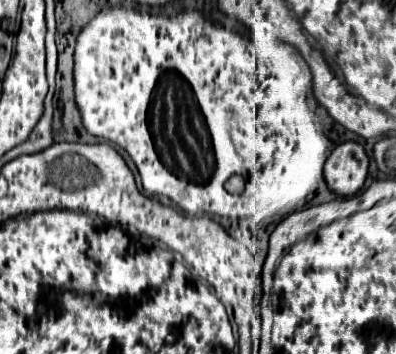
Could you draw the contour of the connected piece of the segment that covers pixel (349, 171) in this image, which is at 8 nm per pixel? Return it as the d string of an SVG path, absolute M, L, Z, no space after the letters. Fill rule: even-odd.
M345 141L331 151L325 161L325 183L329 191L341 197L355 195L367 177L367 155L355 141Z

